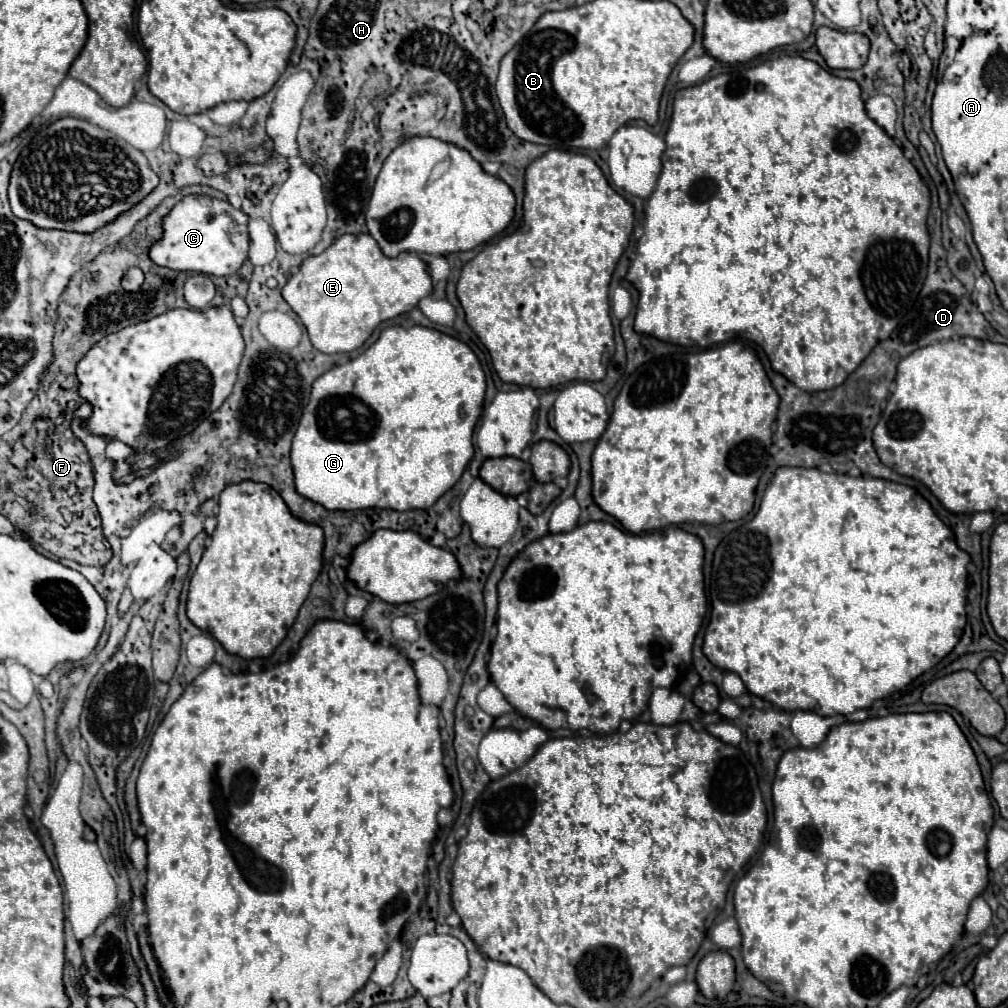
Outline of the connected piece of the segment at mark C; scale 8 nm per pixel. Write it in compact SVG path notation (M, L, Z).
M187 196L165 216L165 236L153 244L149 256L157 266L171 270L201 272L207 276L231 276L247 260L249 250L249 216L235 210L229 202L211 196Z

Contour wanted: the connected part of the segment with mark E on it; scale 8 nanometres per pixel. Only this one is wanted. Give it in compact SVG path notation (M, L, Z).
M345 234L337 238L323 254L309 256L303 260L297 274L293 274L285 284L283 298L305 324L311 344L325 354L335 354L357 350L381 322L411 312L421 298L431 294L431 290L433 282L427 272L427 264L417 254L403 252L397 258L387 258L373 236Z

